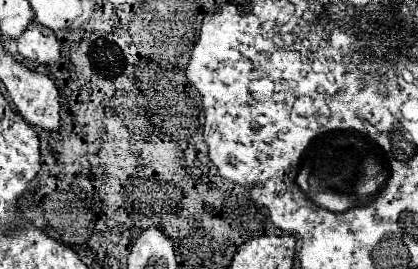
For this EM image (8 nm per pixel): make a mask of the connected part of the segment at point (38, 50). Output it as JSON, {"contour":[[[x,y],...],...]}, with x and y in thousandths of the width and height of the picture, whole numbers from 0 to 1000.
{"contour":[[[74,82],[50,126],[50,141],[41,141],[41,186],[55,216],[112,245],[141,230],[146,216],[146,164],[132,141],[127,112],[84,82]]]}

